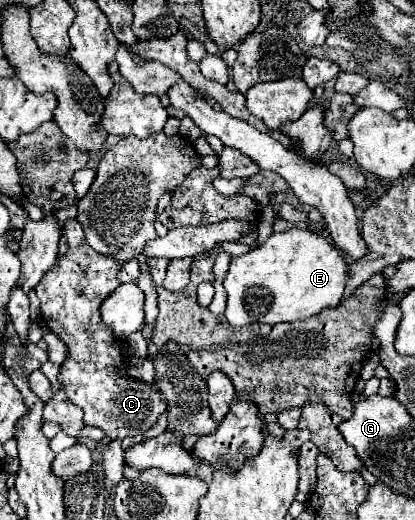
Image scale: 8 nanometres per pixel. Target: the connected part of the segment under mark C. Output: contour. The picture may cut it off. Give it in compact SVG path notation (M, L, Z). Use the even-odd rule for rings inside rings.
M76 217L64 221L64 237L68 241L66 255L44 275L40 285L36 285L44 323L68 347L68 357L60 367L58 379L64 383L68 399L84 409L86 425L104 429L110 439L144 435L158 417L166 413L166 401L156 383L144 383L142 379L120 373L128 351L124 343L106 329L100 317L100 303L120 285L120 261L96 253L86 243L84 229Z

